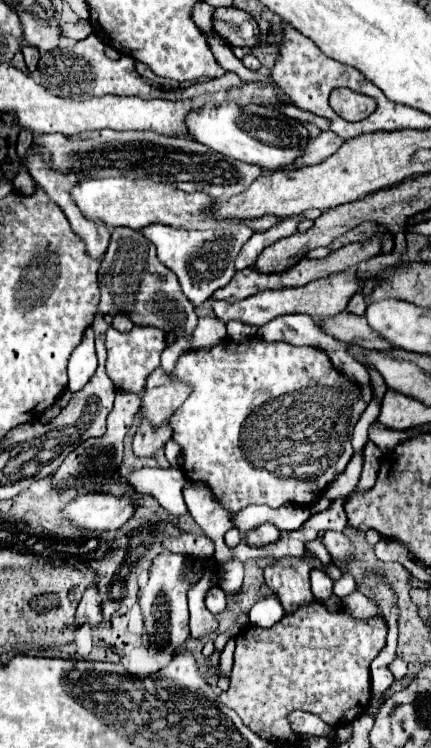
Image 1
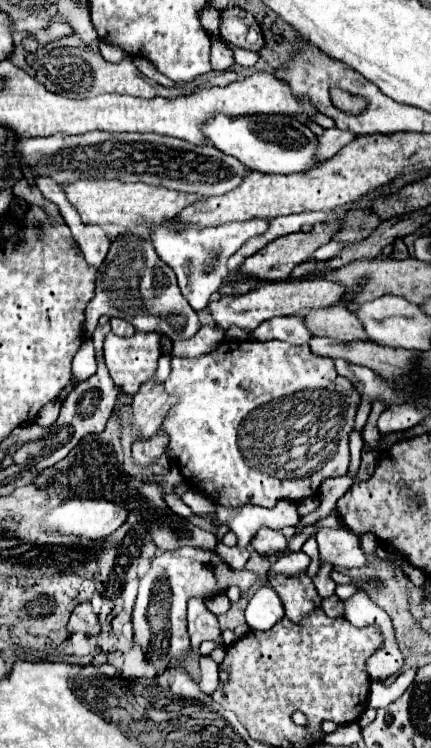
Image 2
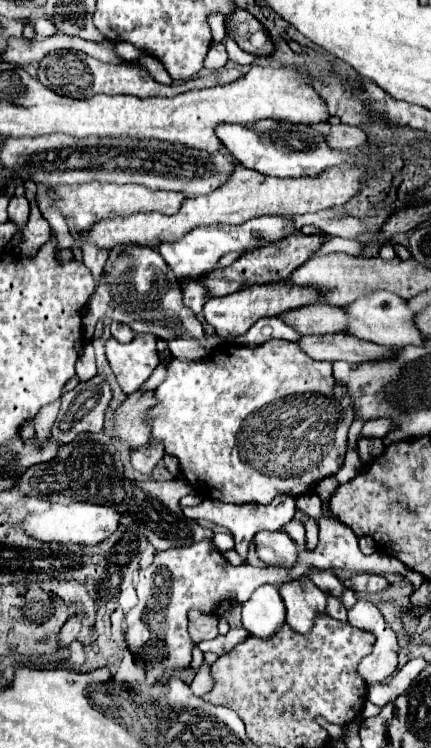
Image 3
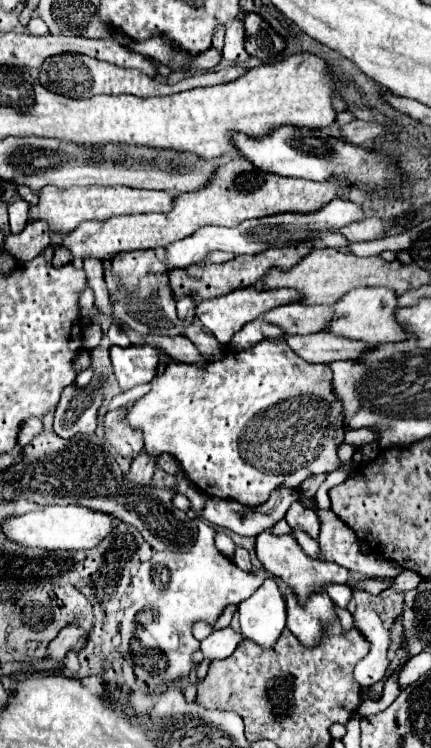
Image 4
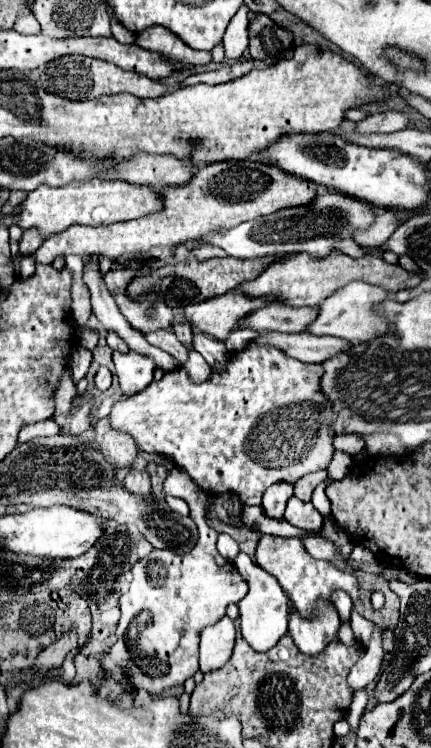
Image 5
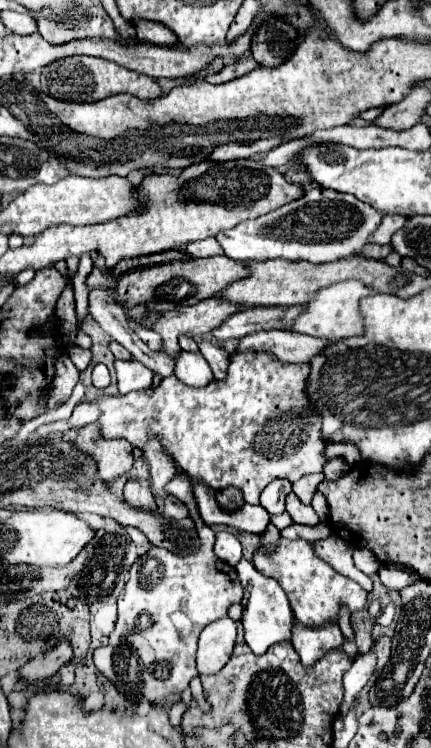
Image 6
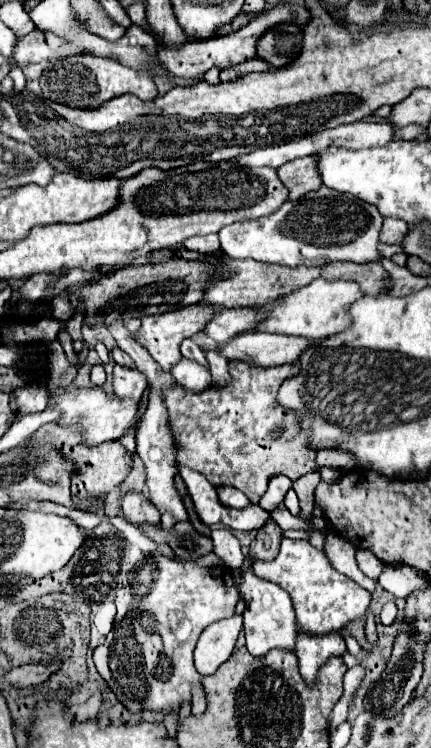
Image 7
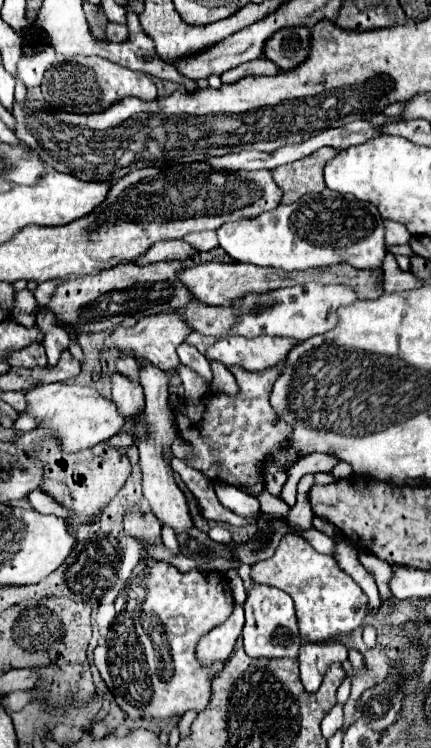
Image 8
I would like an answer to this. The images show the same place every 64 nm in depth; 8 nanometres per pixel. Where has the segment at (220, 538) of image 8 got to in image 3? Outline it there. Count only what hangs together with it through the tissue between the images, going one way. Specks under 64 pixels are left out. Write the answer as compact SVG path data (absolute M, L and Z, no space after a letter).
M222 532L222 534L214 534L214 540L212 540L212 542L216 544L216 548L218 548L220 552L226 552L226 550L232 550L232 548L234 548L232 534L226 534L226 532Z

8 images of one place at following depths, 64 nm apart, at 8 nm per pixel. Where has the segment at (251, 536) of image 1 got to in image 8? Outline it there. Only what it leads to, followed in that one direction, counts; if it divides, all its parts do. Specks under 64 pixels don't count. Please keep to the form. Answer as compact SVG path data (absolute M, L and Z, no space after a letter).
M298 534L284 536L272 558L252 566L252 582L280 588L292 596L302 642L330 642L332 638L352 634L366 616L366 594L362 588L332 556L316 552Z

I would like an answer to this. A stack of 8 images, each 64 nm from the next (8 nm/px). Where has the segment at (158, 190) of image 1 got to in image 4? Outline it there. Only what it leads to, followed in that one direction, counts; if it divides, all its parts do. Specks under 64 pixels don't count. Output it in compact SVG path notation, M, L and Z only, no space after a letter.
M44 186L38 192L38 204L28 210L28 224L44 220L50 226L50 232L72 232L84 220L104 222L114 216L134 216L146 212L168 212L172 208L174 192L158 192L158 190L136 190L128 186L72 186L72 188L56 188Z

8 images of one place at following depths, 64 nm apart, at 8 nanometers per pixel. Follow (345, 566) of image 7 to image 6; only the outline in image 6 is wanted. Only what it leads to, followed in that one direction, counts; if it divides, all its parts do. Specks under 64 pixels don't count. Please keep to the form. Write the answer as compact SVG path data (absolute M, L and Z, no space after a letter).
M331 534L326 540L318 540L312 542L316 554L328 562L336 572L342 572L344 576L352 578L354 582L358 582L362 588L372 588L372 580L362 574L352 560L352 546L339 536Z

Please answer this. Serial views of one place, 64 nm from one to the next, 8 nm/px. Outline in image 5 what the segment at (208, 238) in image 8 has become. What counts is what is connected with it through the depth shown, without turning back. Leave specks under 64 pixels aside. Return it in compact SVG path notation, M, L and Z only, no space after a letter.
M202 244L202 246L194 248L192 254L194 254L198 260L208 260L208 258L216 258L216 256L218 256L218 258L226 256L224 250L222 250L222 248L216 248L214 244Z

